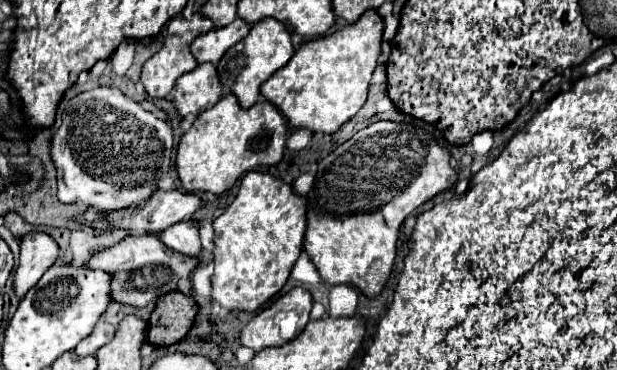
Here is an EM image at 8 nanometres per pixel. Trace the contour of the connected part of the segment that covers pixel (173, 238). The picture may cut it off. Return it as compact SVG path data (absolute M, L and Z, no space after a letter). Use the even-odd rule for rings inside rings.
M189 219L189 221L181 221L165 231L159 233L161 241L173 249L179 251L183 255L189 257L197 257L201 253L201 239L199 239L199 223Z

